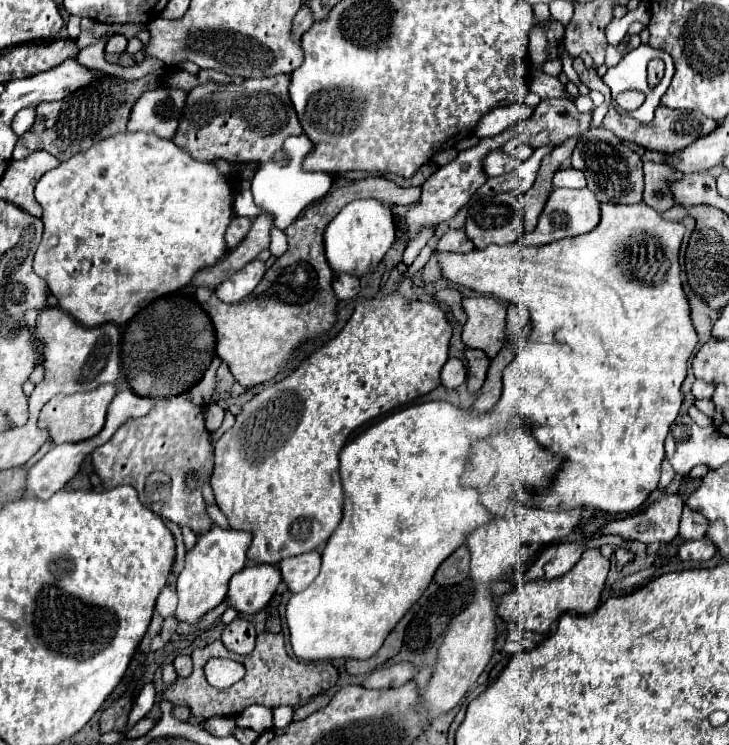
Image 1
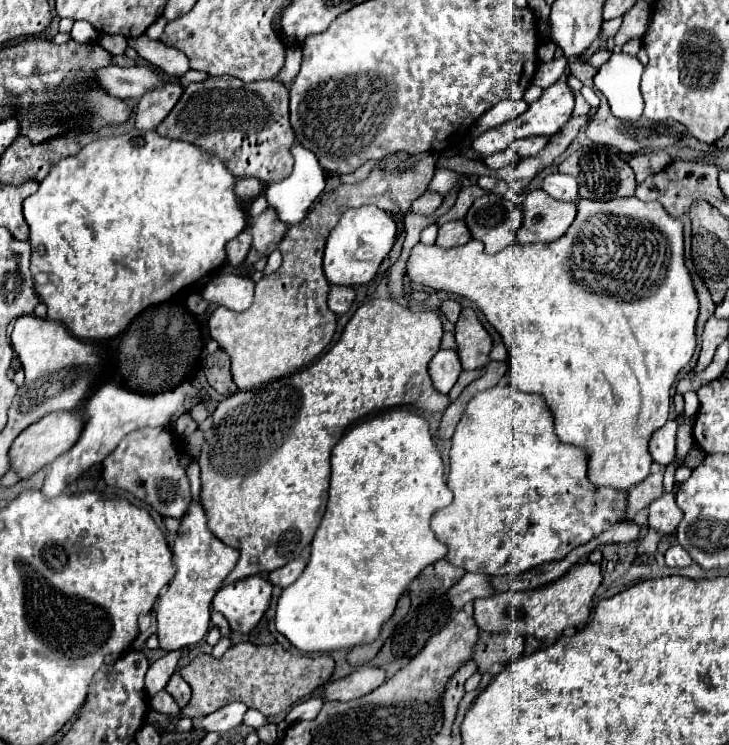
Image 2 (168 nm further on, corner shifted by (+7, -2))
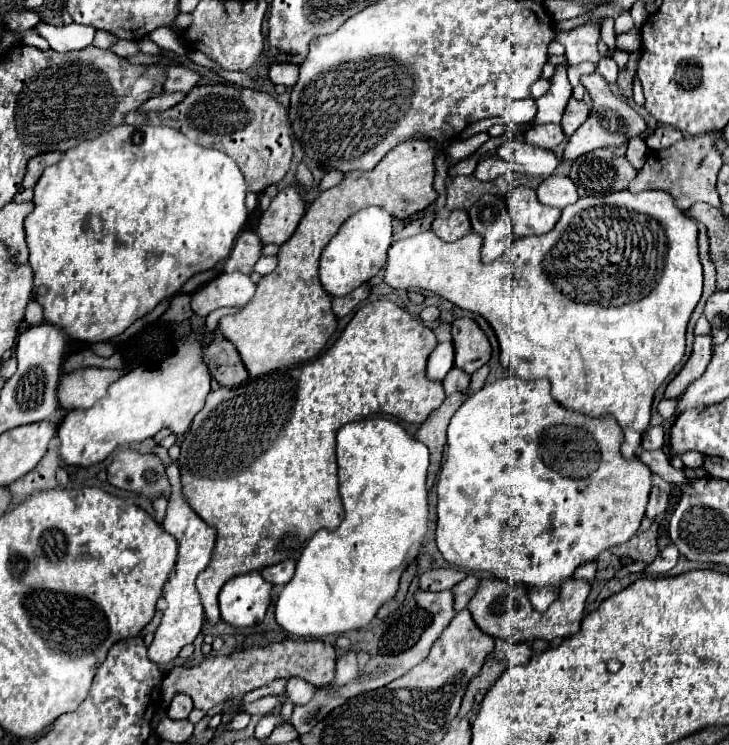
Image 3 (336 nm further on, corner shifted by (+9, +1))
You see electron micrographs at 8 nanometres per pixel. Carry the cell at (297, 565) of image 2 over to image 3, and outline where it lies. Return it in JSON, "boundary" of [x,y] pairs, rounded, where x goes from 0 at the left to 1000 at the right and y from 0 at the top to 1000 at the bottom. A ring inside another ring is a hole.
{"boundary":[[[388,752],[383,757],[374,757],[374,760],[361,762],[358,765],[358,773],[366,781],[377,784],[377,787],[388,787],[388,784],[394,784],[399,779],[402,768],[405,768],[405,752]]]}

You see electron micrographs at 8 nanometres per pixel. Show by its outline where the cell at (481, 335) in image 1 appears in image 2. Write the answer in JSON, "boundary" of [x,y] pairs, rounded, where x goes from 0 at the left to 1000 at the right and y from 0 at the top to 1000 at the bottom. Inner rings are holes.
{"boundary":[[[638,412],[630,423],[624,442],[627,474],[635,495],[660,495],[671,485],[671,471],[676,458],[665,439],[660,436],[649,412]]]}

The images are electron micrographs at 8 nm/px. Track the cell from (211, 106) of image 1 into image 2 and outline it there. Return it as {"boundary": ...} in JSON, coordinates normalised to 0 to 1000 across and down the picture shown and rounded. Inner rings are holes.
{"boundary":[[[287,103],[284,109],[262,111],[254,117],[232,157],[221,162],[215,179],[232,187],[257,189],[287,208],[300,208],[322,238],[350,238],[361,246],[374,246],[396,238],[402,227],[396,197],[405,192],[405,179],[396,168],[396,122],[380,106],[336,111],[325,103]]]}

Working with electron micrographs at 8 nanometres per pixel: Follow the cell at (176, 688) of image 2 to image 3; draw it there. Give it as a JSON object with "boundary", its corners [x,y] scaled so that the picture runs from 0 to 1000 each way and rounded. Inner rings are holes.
{"boundary":[[[246,932],[246,934],[237,937],[237,942],[235,942],[235,948],[232,948],[232,961],[235,961],[235,964],[257,964],[257,961],[262,958],[262,953],[265,953],[262,937]]]}

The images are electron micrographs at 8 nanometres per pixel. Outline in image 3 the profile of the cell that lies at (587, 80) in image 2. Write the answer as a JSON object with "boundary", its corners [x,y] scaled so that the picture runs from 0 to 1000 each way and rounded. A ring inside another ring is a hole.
{"boundary":[[[822,97],[800,102],[797,110],[802,113],[802,118],[808,121],[808,126],[813,132],[813,150],[811,150],[808,161],[797,172],[791,172],[791,177],[781,185],[770,215],[789,215],[819,199],[849,196],[849,193],[857,193],[866,183],[877,180],[877,177],[871,177],[871,172],[866,172],[866,145],[860,145],[860,137],[855,137],[849,129],[844,129],[835,121],[835,113],[830,110],[830,105]]]}

